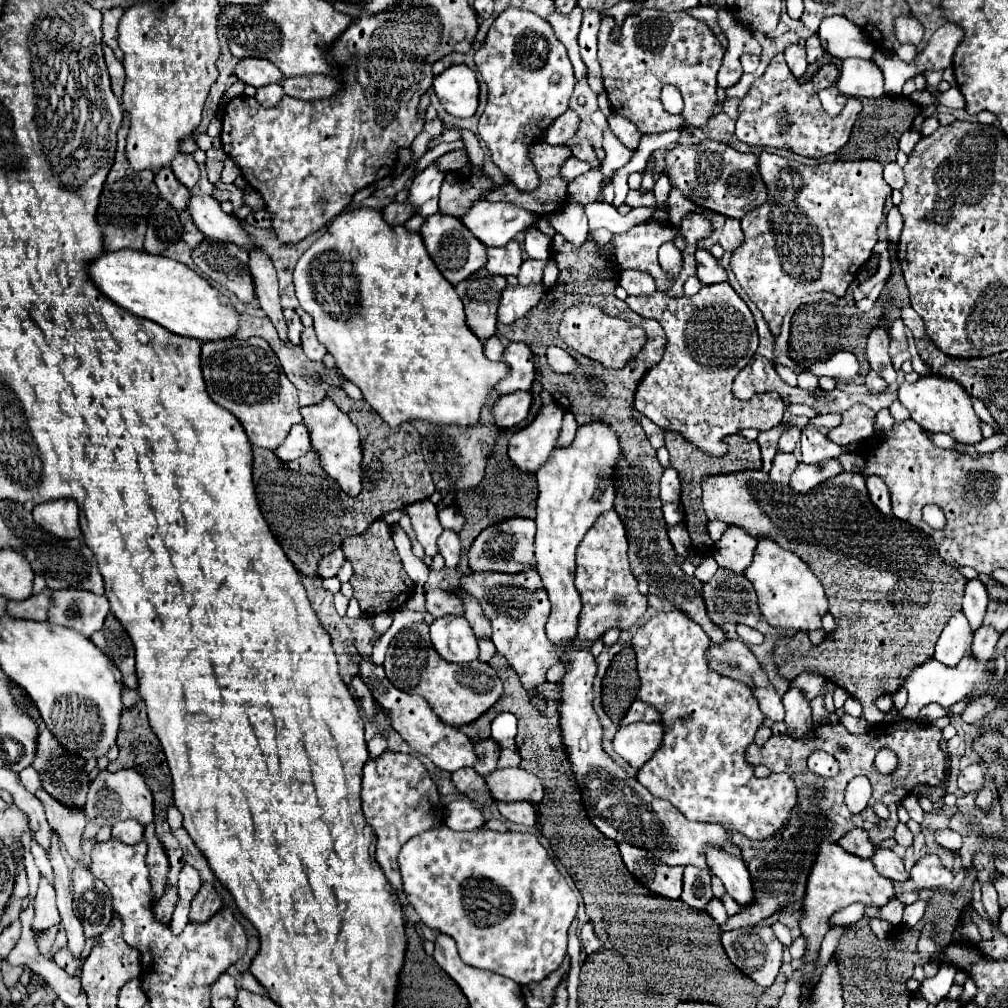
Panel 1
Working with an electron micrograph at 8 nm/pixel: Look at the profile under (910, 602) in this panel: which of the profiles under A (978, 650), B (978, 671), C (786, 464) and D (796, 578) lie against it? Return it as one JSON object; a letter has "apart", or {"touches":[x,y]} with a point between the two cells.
{"A":"apart","B":{"touches":[914,668]},"C":{"touches":[776,482]},"D":{"touches":[805,564]}}

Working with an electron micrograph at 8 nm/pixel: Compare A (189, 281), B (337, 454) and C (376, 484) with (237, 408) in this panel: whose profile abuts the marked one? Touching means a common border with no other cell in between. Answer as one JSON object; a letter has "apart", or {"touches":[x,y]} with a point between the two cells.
{"A":{"touches":[217,339]},"B":{"touches":[300,414]},"C":{"touches":[263,448]}}

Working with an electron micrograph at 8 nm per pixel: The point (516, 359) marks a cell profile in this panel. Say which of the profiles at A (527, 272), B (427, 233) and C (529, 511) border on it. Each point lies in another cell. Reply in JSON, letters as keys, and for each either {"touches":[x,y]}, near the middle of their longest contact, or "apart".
{"A":"apart","B":"apart","C":"apart"}

